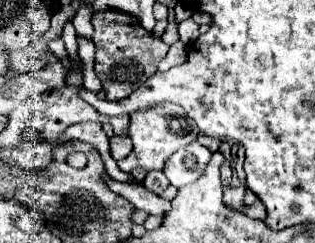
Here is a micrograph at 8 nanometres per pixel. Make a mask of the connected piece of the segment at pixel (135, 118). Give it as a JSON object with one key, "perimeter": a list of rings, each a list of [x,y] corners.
{"perimeter":[[[153,105],[153,109],[145,109],[145,113],[133,113],[131,115],[131,125],[129,125],[129,137],[133,141],[133,151],[121,159],[117,165],[121,171],[131,171],[135,167],[141,167],[145,171],[153,169],[163,169],[165,159],[175,153],[179,147],[189,145],[191,141],[197,139],[197,125],[185,117],[185,111],[179,105]]]}

